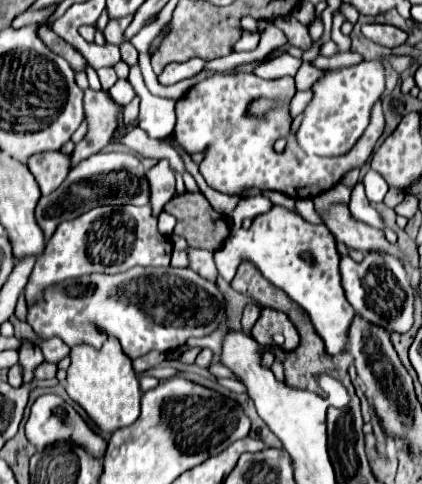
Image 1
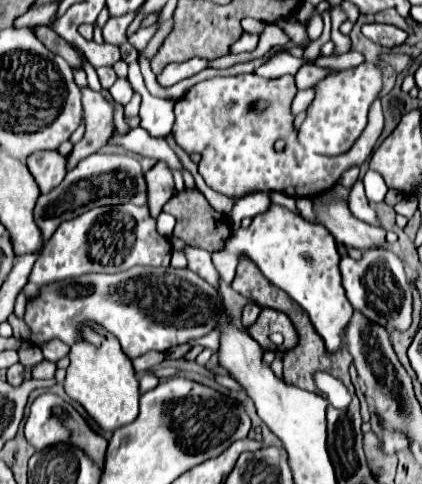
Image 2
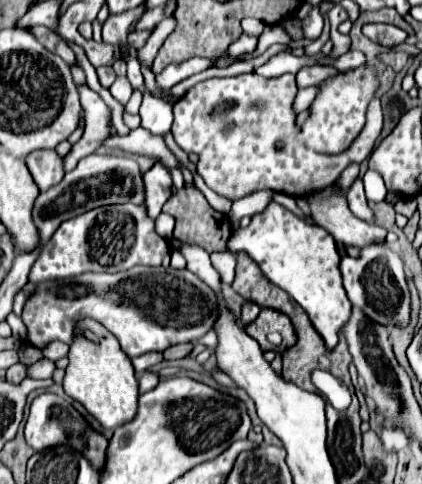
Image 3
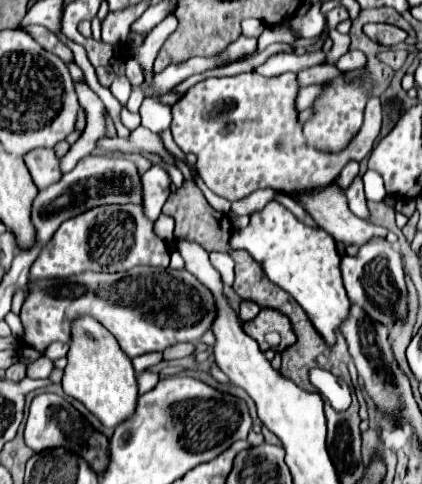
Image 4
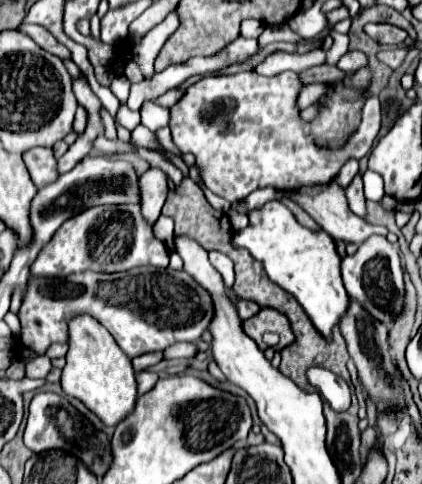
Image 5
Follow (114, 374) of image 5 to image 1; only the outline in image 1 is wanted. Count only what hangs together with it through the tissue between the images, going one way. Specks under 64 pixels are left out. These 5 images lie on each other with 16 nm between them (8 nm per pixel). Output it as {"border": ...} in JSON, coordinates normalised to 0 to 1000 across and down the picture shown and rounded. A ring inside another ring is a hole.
{"border":[[[256,698],[242,723],[209,719],[204,711],[175,715],[166,727],[171,752],[161,760],[156,810],[161,818],[190,835],[213,868],[251,897],[275,893],[275,884],[299,884],[332,855],[332,789],[313,760],[313,744],[289,727],[284,707],[275,698]]]}

